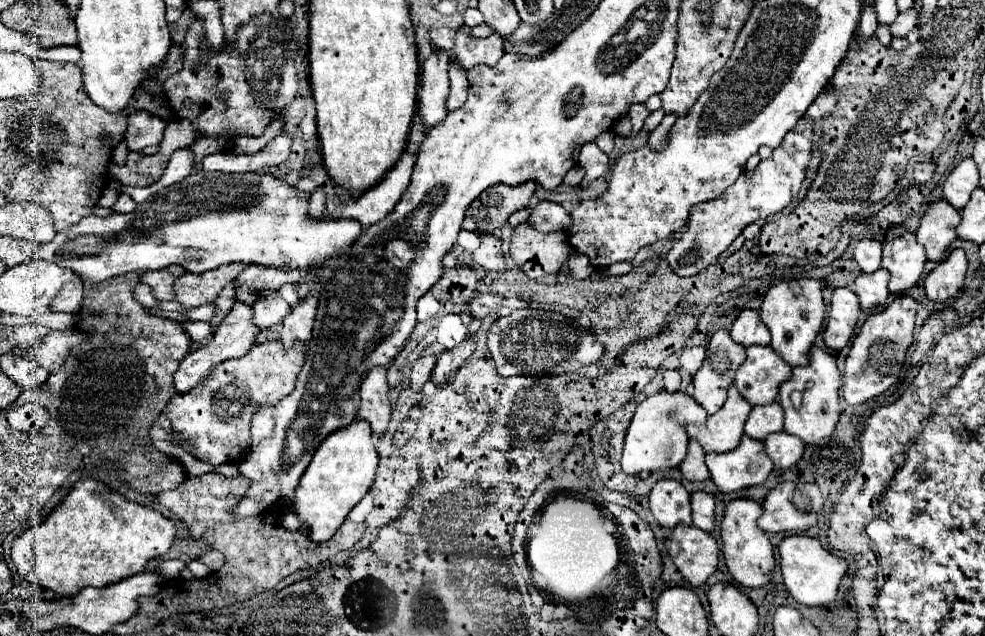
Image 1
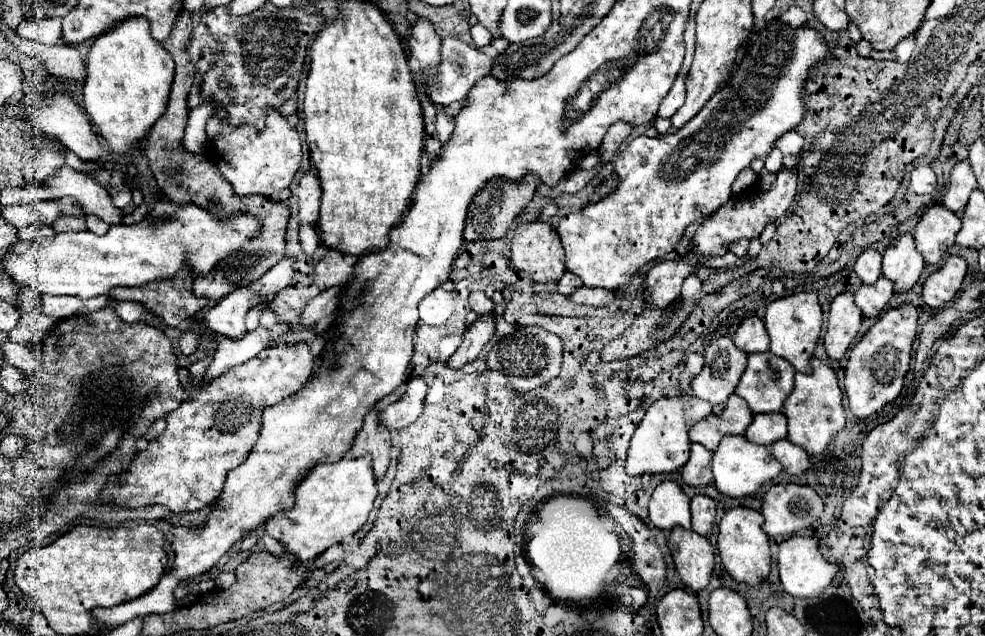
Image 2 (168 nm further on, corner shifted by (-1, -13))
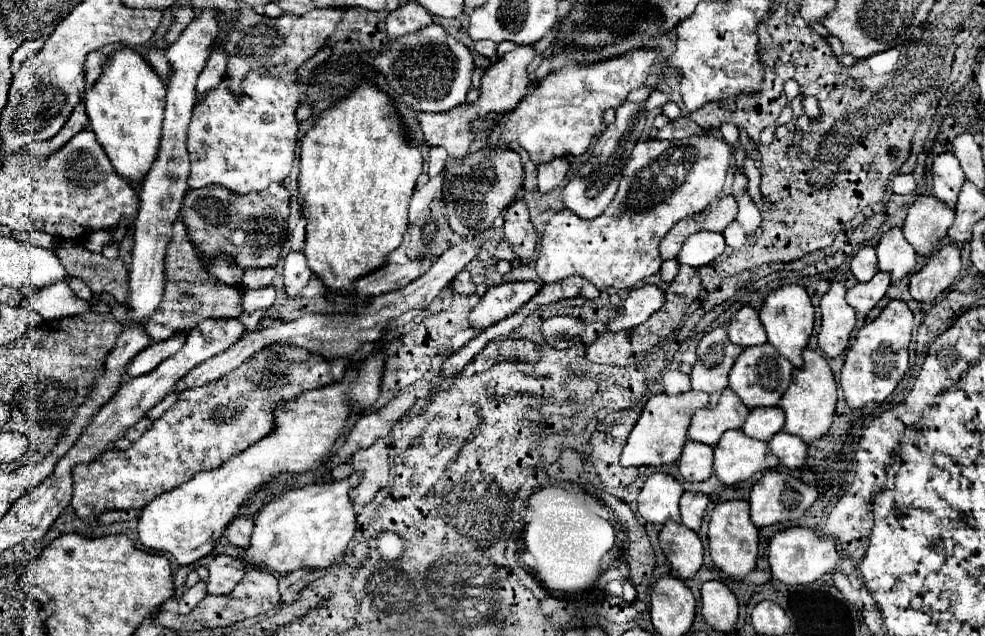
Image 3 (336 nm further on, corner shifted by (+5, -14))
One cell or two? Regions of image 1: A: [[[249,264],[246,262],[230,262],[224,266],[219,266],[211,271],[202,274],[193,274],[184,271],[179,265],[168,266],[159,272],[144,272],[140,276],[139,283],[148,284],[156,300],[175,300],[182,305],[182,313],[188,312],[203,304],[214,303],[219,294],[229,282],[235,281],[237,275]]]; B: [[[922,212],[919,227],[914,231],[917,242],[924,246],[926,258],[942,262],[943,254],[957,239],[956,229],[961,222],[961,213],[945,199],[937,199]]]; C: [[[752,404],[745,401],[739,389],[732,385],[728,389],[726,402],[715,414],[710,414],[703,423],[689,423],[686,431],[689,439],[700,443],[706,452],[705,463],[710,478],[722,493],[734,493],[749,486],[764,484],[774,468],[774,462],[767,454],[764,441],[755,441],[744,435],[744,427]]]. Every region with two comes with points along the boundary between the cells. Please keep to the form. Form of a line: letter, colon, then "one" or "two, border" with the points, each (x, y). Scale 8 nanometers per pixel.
A: two, border (184, 271), (172, 283), (174, 299)
B: one
C: two, border (744, 435), (733, 449), (706, 454)

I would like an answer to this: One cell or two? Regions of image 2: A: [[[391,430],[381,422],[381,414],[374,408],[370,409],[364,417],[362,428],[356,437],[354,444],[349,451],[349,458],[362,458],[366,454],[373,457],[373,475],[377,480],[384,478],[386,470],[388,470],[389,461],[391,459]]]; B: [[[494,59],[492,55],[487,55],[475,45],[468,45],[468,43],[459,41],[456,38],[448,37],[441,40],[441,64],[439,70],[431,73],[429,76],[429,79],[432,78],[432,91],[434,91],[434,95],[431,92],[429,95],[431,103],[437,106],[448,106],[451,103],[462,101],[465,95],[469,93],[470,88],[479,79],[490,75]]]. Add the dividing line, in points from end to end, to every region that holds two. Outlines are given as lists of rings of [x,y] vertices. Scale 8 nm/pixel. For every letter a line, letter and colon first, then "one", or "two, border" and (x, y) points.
A: one
B: one

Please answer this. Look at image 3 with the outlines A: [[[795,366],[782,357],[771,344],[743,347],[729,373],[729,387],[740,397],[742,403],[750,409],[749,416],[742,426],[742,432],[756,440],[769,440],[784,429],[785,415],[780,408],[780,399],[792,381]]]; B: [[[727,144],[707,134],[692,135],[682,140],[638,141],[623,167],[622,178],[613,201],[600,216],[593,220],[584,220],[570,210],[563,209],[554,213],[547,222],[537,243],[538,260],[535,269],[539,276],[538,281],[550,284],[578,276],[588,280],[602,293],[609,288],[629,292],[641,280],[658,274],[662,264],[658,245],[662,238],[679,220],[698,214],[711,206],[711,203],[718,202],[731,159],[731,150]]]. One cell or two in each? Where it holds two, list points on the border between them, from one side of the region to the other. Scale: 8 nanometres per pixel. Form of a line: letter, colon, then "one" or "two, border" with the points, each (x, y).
A: two, border (778, 406), (760, 406), (750, 409)
B: one

